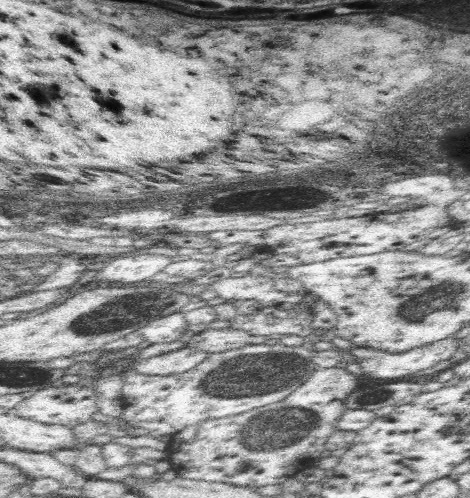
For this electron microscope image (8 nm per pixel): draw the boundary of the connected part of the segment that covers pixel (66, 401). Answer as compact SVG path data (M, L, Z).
M77 385L56 386L40 390L22 400L16 410L18 416L22 418L32 418L36 422L46 422L46 424L60 424L68 420L70 424L78 424L78 416L82 416L82 423L84 420L89 421L90 416L97 411L97 406L94 403L94 395L85 387L78 387Z

